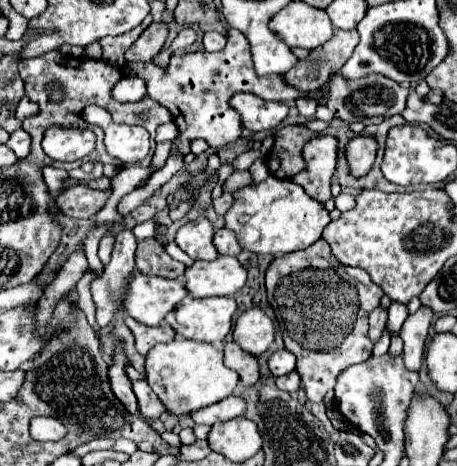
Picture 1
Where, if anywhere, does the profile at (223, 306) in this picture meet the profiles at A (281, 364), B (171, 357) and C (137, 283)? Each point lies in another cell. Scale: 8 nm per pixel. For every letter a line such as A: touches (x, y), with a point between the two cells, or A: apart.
A: apart
B: touches (197, 340)
C: touches (175, 307)

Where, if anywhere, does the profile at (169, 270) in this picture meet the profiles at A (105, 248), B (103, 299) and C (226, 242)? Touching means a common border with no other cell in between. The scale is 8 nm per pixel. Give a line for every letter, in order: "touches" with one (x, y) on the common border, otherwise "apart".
A: apart
B: touches (134, 255)
C: apart

